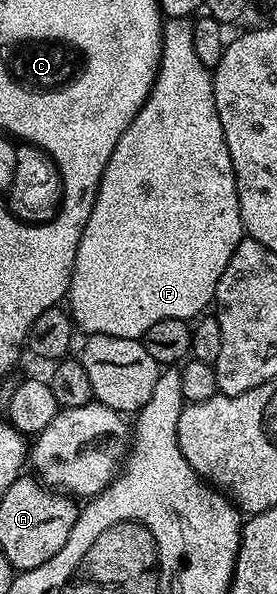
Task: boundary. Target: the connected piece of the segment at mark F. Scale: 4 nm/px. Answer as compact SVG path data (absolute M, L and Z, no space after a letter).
M170 16L163 21L160 72L156 75L152 93L142 106L142 110L138 110L134 122L130 122L130 126L124 131L122 138L118 138L118 146L114 146L114 154L110 154L110 162L100 179L100 189L96 191L90 218L86 218L86 226L82 230L82 238L78 242L74 258L66 304L70 309L73 325L79 331L81 328L88 336L117 336L140 340L146 334L146 330L150 330L154 322L162 322L162 318L191 321L199 317L207 309L204 307L207 304L209 307L215 301L218 278L222 278L222 270L226 270L234 250L240 241L245 239L244 223L238 206L234 166L230 162L230 150L226 146L226 138L222 134L222 122L218 118L218 106L214 102L212 72L209 65L203 64L198 54L194 54L192 25L193 21L186 16Z

